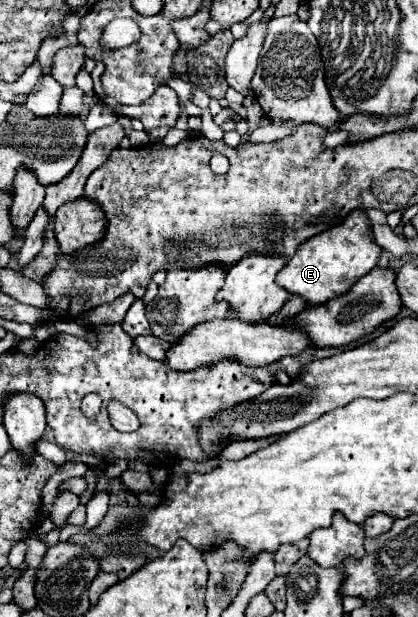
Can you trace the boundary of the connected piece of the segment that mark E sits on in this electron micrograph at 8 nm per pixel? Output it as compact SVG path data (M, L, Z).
M353 210L345 222L309 238L301 244L295 256L277 274L277 284L289 294L297 294L307 300L309 306L325 304L331 298L343 296L349 288L367 272L371 272L381 256L381 248L371 238L371 222L365 210Z

